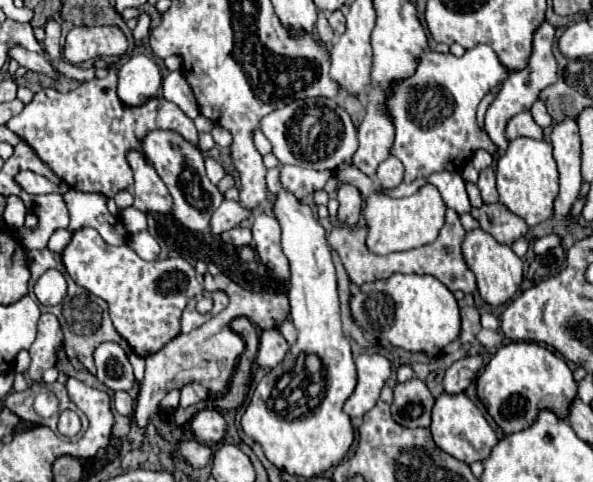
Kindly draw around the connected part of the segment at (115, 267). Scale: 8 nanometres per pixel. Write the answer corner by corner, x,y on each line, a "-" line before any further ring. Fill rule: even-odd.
91,227
73,233
69,245
63,249
63,263
79,287
85,287
107,303
115,331
139,357
157,353
177,337
185,305
203,293
203,277
183,257
143,261
129,245
109,245

